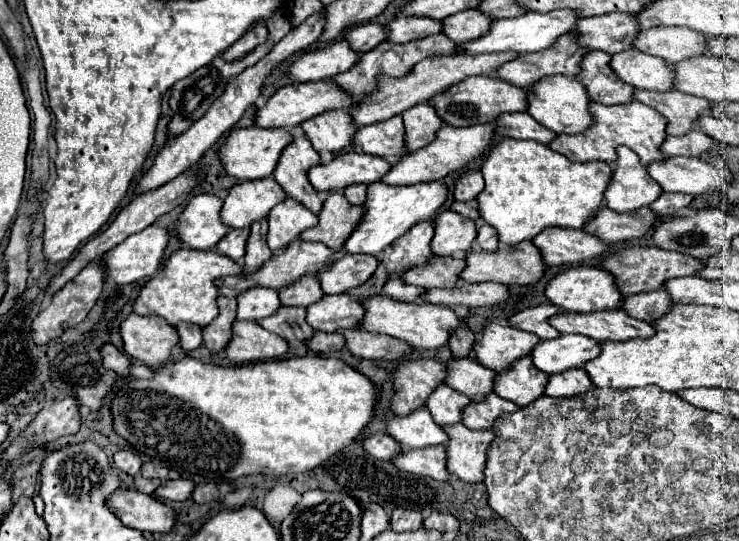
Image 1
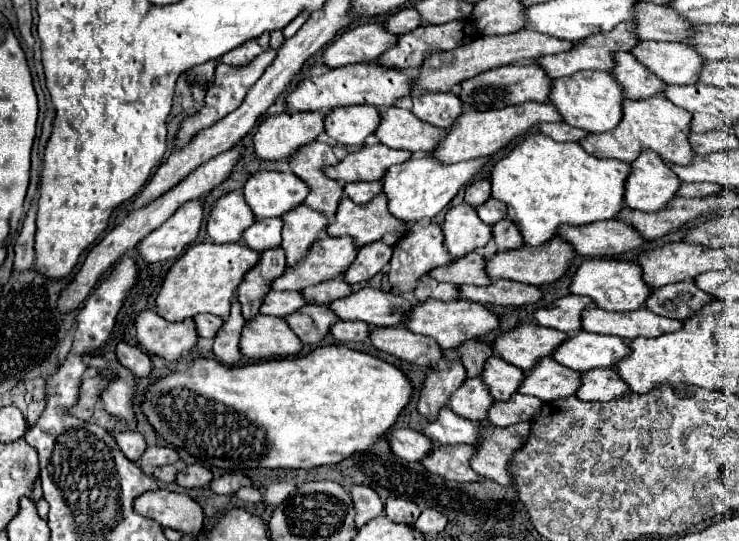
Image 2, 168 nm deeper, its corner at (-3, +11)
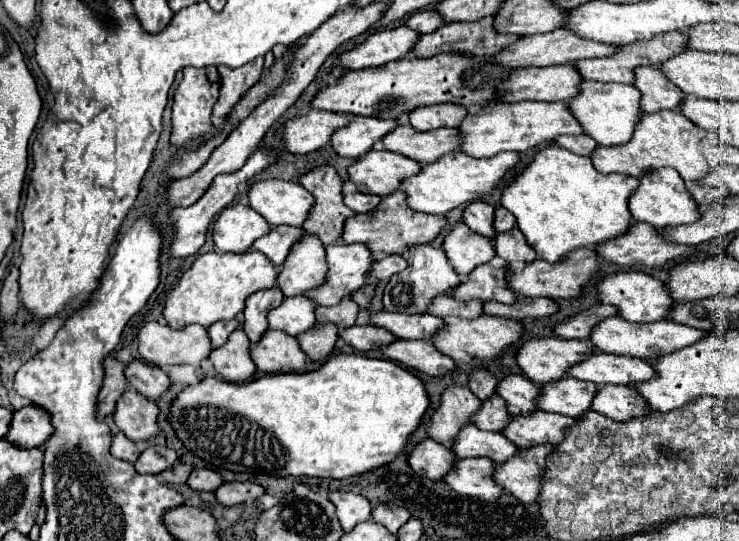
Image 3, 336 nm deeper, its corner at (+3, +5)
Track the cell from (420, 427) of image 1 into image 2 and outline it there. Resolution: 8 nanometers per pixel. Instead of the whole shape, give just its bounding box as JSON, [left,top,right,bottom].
[422,408,478,444]

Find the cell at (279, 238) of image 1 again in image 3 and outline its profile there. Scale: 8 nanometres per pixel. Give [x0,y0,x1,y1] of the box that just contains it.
[278,232,328,296]

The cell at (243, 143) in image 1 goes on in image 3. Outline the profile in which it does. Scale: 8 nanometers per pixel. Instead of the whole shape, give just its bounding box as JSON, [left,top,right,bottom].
[282,110,350,154]

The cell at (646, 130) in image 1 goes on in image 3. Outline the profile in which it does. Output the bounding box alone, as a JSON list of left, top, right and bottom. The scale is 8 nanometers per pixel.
[592,110,710,184]

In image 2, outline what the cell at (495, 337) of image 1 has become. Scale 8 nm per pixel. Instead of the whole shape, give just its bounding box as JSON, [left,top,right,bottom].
[492,324,568,372]

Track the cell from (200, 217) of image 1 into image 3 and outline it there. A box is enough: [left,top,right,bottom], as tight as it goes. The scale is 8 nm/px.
[214,204,272,252]

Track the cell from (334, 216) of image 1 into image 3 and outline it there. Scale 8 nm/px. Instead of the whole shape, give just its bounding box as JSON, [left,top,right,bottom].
[342,190,446,254]

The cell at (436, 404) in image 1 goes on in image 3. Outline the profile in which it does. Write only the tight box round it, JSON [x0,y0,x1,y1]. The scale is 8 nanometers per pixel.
[474,396,512,432]

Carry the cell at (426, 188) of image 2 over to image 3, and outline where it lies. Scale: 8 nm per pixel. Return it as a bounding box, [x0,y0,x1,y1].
[402,150,520,214]

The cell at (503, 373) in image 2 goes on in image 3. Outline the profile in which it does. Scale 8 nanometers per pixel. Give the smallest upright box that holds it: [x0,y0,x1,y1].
[498,374,540,416]

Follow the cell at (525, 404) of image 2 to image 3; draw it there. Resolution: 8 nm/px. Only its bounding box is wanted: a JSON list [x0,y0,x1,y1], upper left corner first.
[504,410,576,448]

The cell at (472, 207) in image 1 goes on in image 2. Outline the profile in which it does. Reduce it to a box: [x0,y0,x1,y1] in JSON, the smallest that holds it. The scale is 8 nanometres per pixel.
[476,198,506,224]

